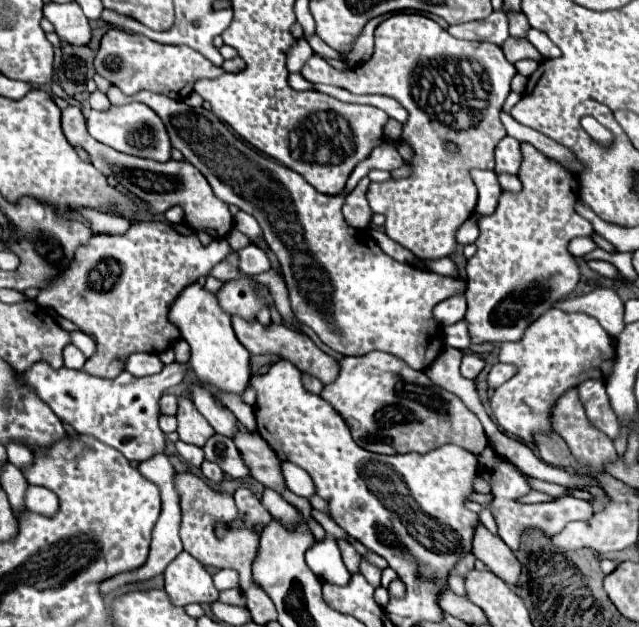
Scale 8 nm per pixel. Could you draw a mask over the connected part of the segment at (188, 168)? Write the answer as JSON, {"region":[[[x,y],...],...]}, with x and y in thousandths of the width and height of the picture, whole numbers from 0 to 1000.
{"region":[[[103,171],[97,177],[97,209],[110,231],[125,231],[141,244],[144,263],[150,270],[156,270],[163,279],[178,279],[194,301],[200,301],[203,308],[232,321],[238,340],[257,340],[263,330],[282,327],[291,340],[288,343],[291,359],[307,372],[310,368],[326,372],[332,381],[351,381],[360,372],[360,365],[366,362],[366,346],[357,333],[357,324],[344,321],[335,311],[322,282],[313,273],[307,273],[307,266],[297,263],[294,257],[266,254],[260,260],[247,260],[238,254],[219,254],[210,247],[188,244],[175,234],[166,234],[166,231],[153,228],[147,219],[141,219],[141,212],[135,209],[135,187],[125,177],[125,171]]]}

